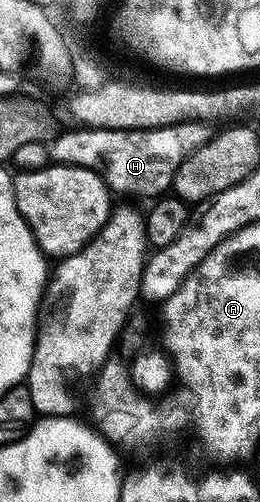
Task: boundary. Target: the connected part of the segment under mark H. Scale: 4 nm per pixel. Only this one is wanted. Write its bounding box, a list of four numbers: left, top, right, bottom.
[49,124,211,198]

